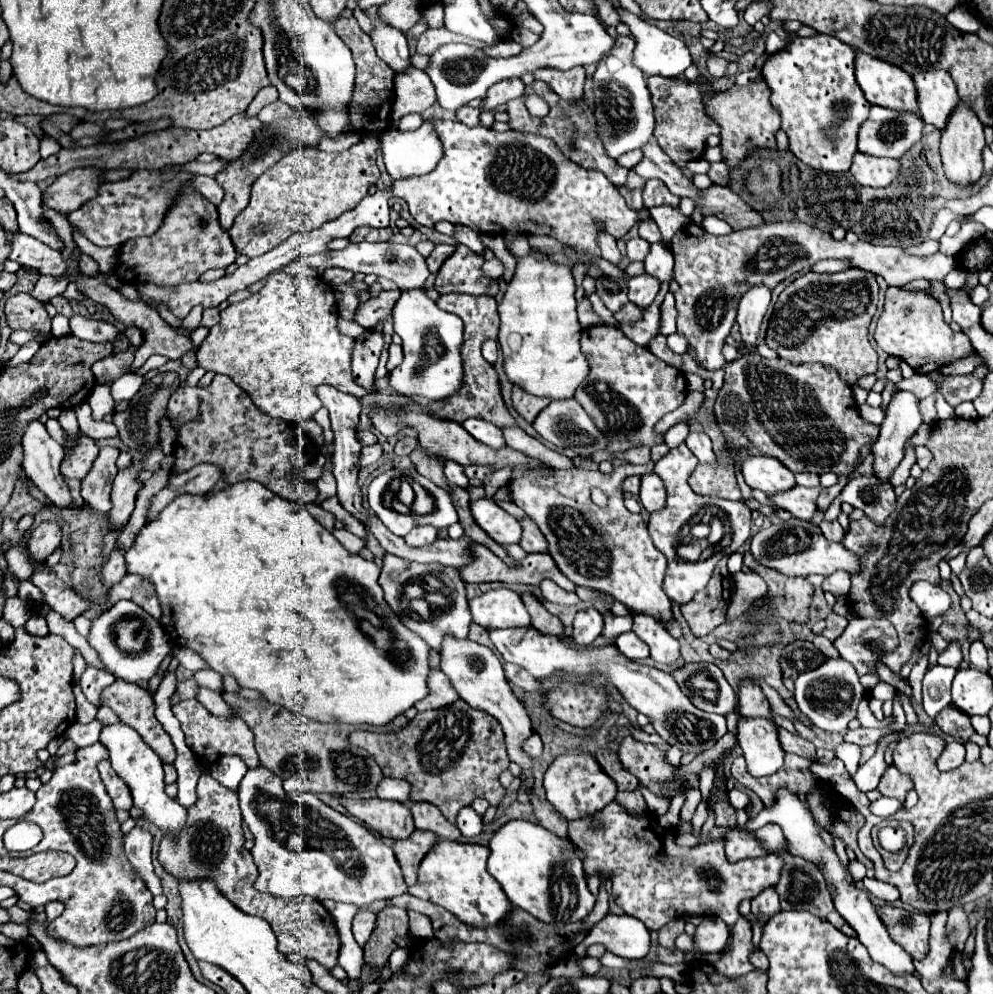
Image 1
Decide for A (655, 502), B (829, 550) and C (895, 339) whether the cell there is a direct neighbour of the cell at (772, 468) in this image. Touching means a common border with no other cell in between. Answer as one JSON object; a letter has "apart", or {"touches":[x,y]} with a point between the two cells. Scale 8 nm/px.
{"A":"apart","B":"apart","C":"apart"}

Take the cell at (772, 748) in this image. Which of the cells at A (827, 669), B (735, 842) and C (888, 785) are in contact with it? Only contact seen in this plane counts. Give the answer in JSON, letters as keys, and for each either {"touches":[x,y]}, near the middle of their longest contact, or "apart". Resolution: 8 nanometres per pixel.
{"A":"apart","B":"apart","C":"apart"}

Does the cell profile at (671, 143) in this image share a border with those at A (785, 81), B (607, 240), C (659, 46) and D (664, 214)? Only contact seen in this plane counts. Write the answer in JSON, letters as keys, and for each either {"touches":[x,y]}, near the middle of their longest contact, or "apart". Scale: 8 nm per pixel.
{"A":"apart","B":"apart","C":{"touches":[664,77]},"D":"apart"}

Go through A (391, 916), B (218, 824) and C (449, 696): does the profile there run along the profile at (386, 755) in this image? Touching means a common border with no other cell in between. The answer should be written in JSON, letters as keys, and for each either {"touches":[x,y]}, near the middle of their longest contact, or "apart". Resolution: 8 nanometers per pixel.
{"A":"apart","B":"apart","C":{"touches":[439,707]}}

